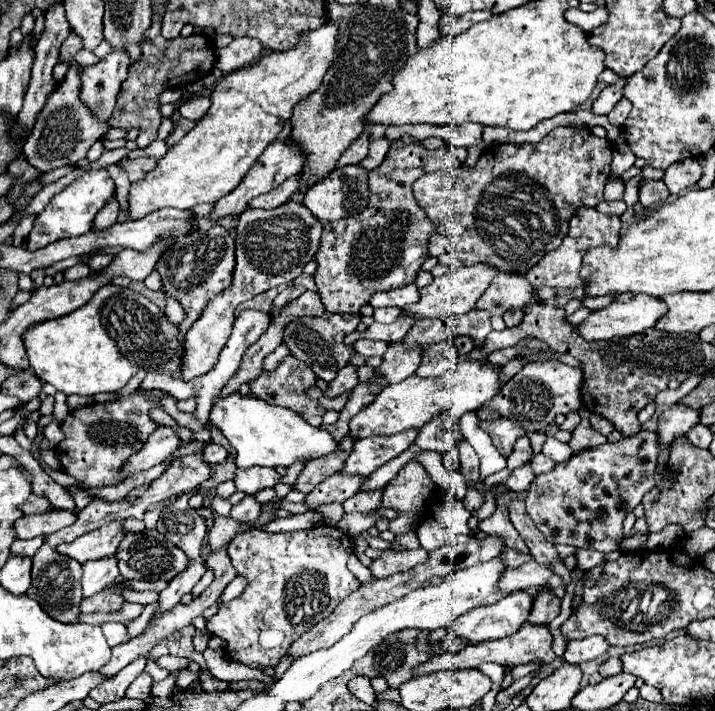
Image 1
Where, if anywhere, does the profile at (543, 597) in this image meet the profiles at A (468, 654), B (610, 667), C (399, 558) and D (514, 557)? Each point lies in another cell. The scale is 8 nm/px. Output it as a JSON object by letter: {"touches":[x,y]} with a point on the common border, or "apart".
{"A":{"touches":[536,623]},"B":"apart","C":"apart","D":"apart"}

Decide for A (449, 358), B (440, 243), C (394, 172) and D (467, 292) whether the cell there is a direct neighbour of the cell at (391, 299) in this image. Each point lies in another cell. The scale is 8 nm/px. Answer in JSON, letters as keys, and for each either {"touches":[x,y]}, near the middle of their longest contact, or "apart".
{"A":"apart","B":"apart","C":{"touches":[390,289]},"D":{"touches":[415,302]}}

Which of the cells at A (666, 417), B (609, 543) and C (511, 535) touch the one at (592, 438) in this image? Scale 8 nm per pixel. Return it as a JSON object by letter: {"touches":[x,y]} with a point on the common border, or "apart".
{"A":"apart","B":{"touches":[590,447]},"C":"apart"}

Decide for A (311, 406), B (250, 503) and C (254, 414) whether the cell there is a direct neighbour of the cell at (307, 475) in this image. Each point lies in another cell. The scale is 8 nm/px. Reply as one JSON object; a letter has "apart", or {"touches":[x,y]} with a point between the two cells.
{"A":"apart","B":"apart","C":{"touches":[324,455]}}

